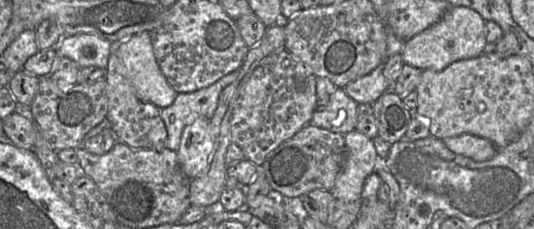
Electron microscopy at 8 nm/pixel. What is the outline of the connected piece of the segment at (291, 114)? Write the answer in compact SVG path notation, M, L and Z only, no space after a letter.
M285 48L276 50L260 62L241 88L230 120L230 140L242 149L246 159L260 167L281 143L310 123L316 102L316 76L312 69Z

